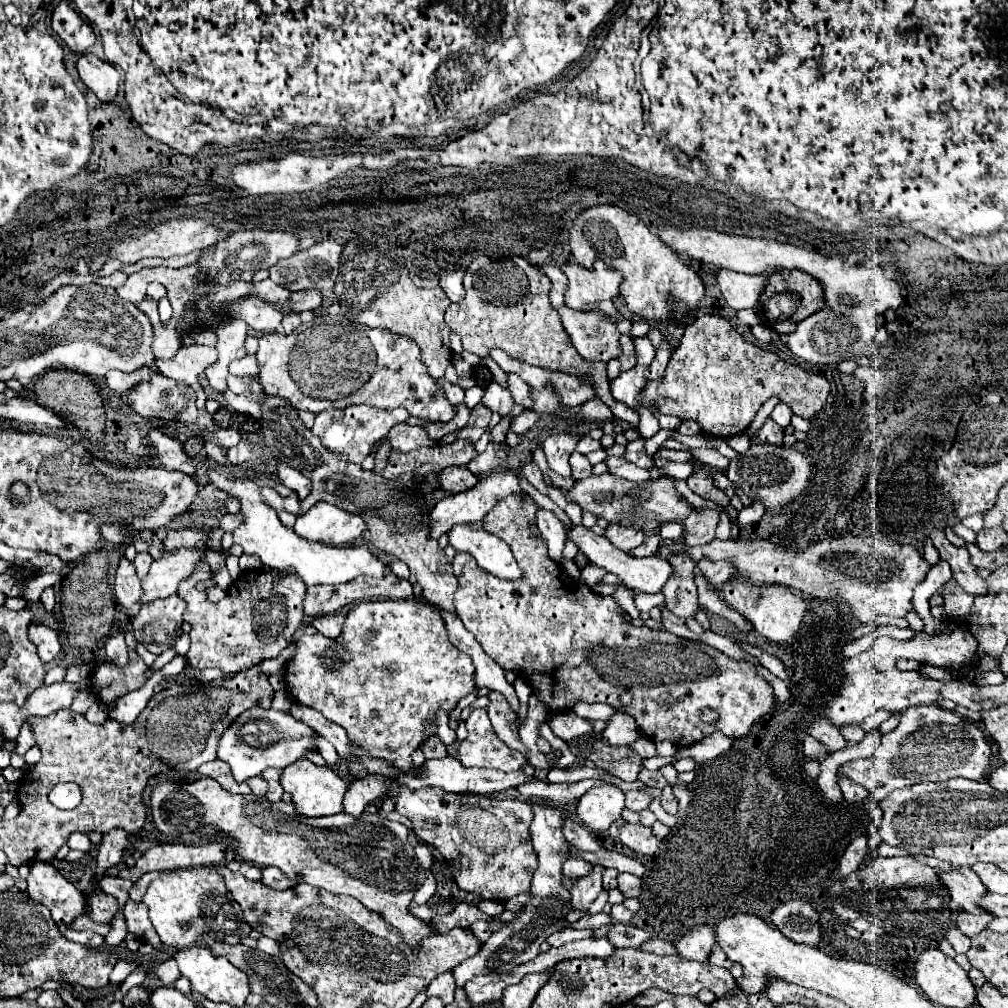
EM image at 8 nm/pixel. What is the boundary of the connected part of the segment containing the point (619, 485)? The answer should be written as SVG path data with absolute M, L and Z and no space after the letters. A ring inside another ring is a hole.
M612 473L590 475L582 481L576 481L574 489L570 493L564 491L564 495L566 495L566 499L580 503L580 507L584 511L604 517L608 523L616 521L624 527L640 529L646 535L656 533L666 523L672 523L672 521L682 523L682 519L686 519L686 515L690 515L690 511L692 511L692 507L684 499L684 495L676 489L674 477L666 475L666 473L662 473L658 479L652 479L648 483L626 481L626 479L620 479Z

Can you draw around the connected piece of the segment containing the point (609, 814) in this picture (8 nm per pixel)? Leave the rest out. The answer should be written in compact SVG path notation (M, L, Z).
M612 785L594 787L586 791L576 805L580 821L586 827L590 827L596 835L606 833L608 827L620 817L622 809L624 809L624 793Z

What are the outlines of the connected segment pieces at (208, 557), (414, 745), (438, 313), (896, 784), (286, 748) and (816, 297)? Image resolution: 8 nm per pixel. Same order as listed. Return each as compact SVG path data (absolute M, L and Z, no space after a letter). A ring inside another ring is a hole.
M232 545L228 551L216 551L216 549L212 549L212 547L204 547L204 549L198 549L198 547L196 547L196 549L180 547L180 549L176 549L176 551L164 551L164 555L152 563L150 573L142 579L142 589L144 589L142 603L148 603L148 601L160 599L160 597L170 597L170 595L174 595L174 593L178 591L178 585L182 583L182 579L188 579L200 565L208 565L212 573L216 573L218 569L224 569L228 555L240 557L240 555L242 555L242 547L240 547L240 545Z
M414 597L410 599L400 599L400 601L366 601L366 603L358 603L352 611L348 611L346 615L346 623L342 627L342 633L338 639L328 639L324 637L322 633L316 633L316 635L300 635L298 641L296 641L296 653L294 657L286 663L286 671L284 671L284 683L286 683L286 689L288 693L292 695L292 699L296 703L302 703L302 705L308 705L312 709L318 709L328 721L340 725L346 729L348 733L348 747L352 751L356 749L362 749L370 755L374 755L376 759L386 759L390 763L394 763L394 767L398 769L412 769L414 763L412 763L412 751L418 749L422 745L422 741L426 739L426 731L422 729L422 721L430 721L432 715L438 711L438 709L446 709L446 711L452 711L458 701L466 695L470 695L476 685L474 685L474 665L470 663L470 657L468 655L462 655L462 651L454 651L454 647L450 647L450 639L446 639L446 625L442 623L442 617L438 615L436 609L432 609L428 603L424 601L416 601Z
M405 267L389 270L378 277L378 291L346 291L342 287L342 275L338 275L334 293L338 297L342 315L346 315L350 321L368 325L368 327L384 327L398 335L408 335L416 341L416 345L422 349L422 361L428 365L428 371L432 377L440 379L444 377L446 367L452 363L452 347L450 347L450 329L444 323L444 311L450 305L448 295L440 287L422 289L416 287Z
M918 705L906 709L898 727L882 735L880 747L872 757L848 761L838 771L866 787L874 801L882 801L890 791L922 781L946 781L952 777L984 779L992 769L990 755L990 743L976 723L940 705Z
M258 707L256 711L252 711L252 719L254 719L254 723L258 723L256 733L242 735L242 715L240 715L230 725L230 729L222 735L220 747L218 747L218 759L226 761L230 765L232 775L238 783L246 781L248 777L260 775L268 767L284 769L286 765L294 763L296 759L306 757L308 751L318 751L318 747L316 747L318 733L312 727L294 721L294 717L290 713L276 713L274 709L264 711Z
M802 271L772 273L768 279L768 285L764 287L756 303L756 315L760 317L760 321L778 333L792 333L802 319L810 317L820 309L824 309L822 285L814 281L810 275L804 275Z

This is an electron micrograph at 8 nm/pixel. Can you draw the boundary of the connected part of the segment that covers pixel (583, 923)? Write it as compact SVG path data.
M596 913L594 915L583 915L579 920L572 923L572 925L566 925L566 927L572 927L572 929L592 929L592 931L596 931L596 929L600 929L600 927L606 927L606 925L610 925L612 923L612 919L610 919L610 915L608 913Z

